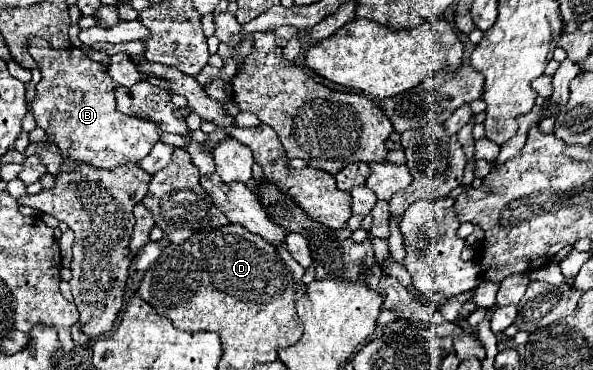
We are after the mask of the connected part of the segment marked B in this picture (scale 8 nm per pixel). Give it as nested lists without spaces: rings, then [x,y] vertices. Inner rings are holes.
[[[33,37],[27,43],[43,79],[37,83],[37,97],[31,103],[37,126],[45,129],[47,141],[55,143],[65,159],[87,163],[99,169],[115,169],[129,161],[141,161],[159,141],[161,129],[151,121],[123,115],[115,107],[115,83],[109,71],[77,47],[53,49],[47,41]]]

